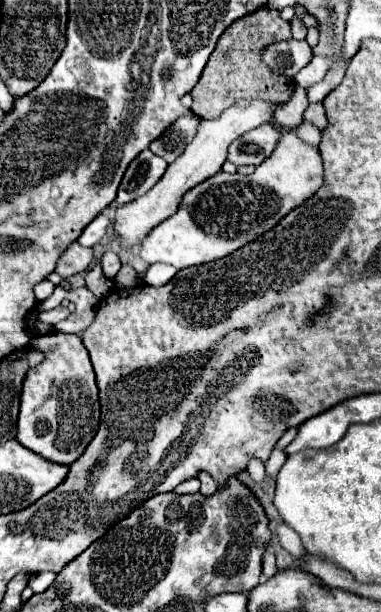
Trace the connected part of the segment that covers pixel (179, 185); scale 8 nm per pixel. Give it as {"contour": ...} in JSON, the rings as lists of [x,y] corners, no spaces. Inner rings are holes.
{"contour":[[[255,100],[255,102],[235,102],[235,106],[227,108],[219,118],[201,120],[199,134],[193,138],[193,142],[189,142],[189,146],[185,148],[185,154],[181,154],[173,164],[167,166],[167,172],[163,174],[159,184],[153,186],[147,194],[143,194],[143,198],[137,198],[135,202],[127,202],[127,204],[117,208],[113,228],[121,238],[121,248],[131,250],[133,246],[139,246],[143,242],[143,238],[155,226],[159,226],[159,222],[173,216],[187,190],[191,190],[193,186],[201,184],[203,180],[211,178],[213,174],[217,174],[221,170],[223,162],[227,160],[229,144],[233,140],[237,140],[241,134],[245,134],[247,130],[253,130],[255,126],[269,122],[271,110],[275,110],[275,106],[271,106],[267,102],[259,102],[259,100]]]}

